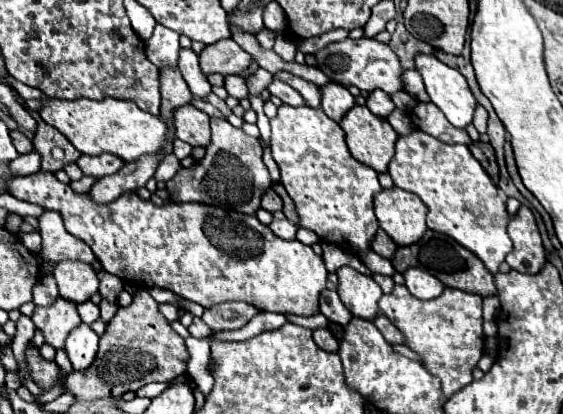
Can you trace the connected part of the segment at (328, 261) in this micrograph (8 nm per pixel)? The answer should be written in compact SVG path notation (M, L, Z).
M328 242L322 243L322 249L322 258L328 272L336 273L339 268L347 265L353 267L362 274L372 276L369 269L366 268L354 254L342 250L339 246Z

